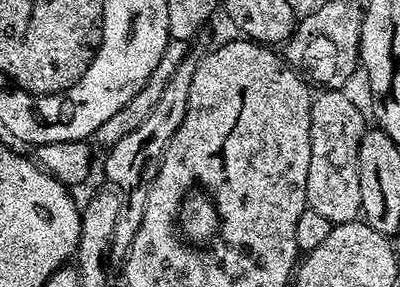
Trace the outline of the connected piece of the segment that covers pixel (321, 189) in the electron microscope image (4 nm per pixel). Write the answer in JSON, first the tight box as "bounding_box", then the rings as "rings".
{"bounding_box":[307,89,365,224],"rings":[[[323,89],[312,98],[309,125],[309,177],[307,178],[308,208],[331,224],[358,220],[361,212],[359,184],[359,142],[365,130],[359,107],[339,89]]]}

